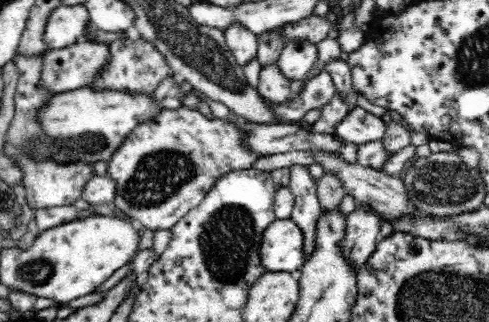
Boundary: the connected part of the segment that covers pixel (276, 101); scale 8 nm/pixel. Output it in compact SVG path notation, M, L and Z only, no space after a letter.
M279 63L265 65L258 78L257 92L269 106L279 106L294 96L289 90L289 79L279 71Z

